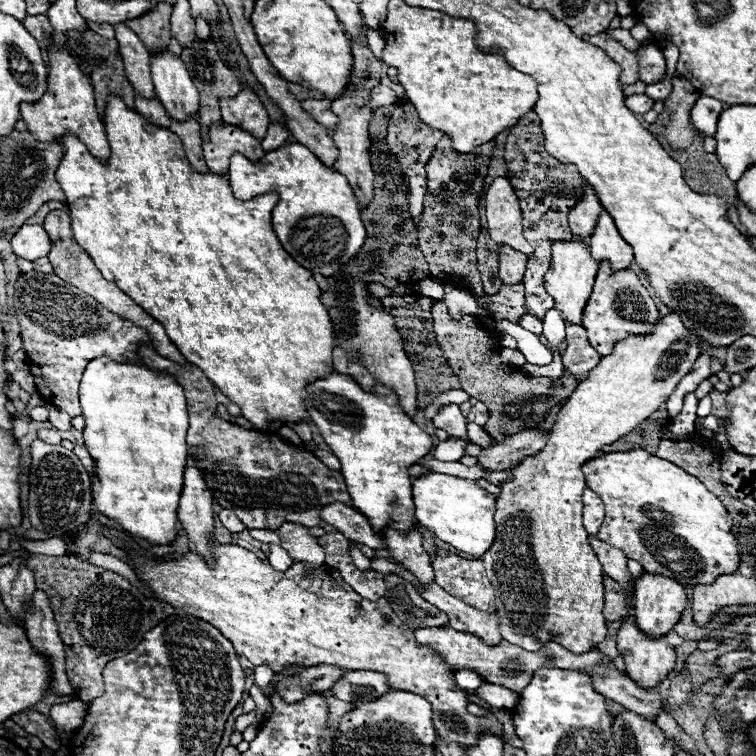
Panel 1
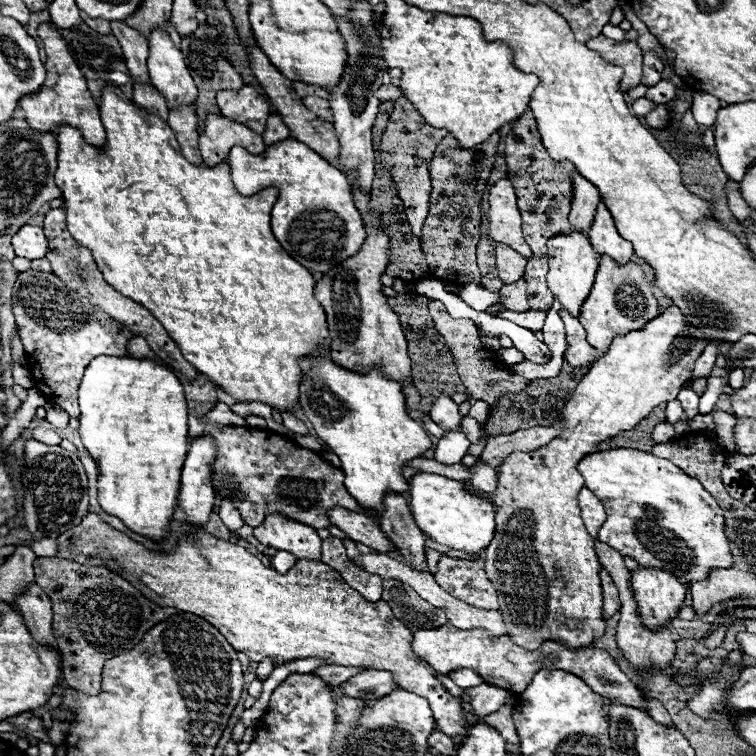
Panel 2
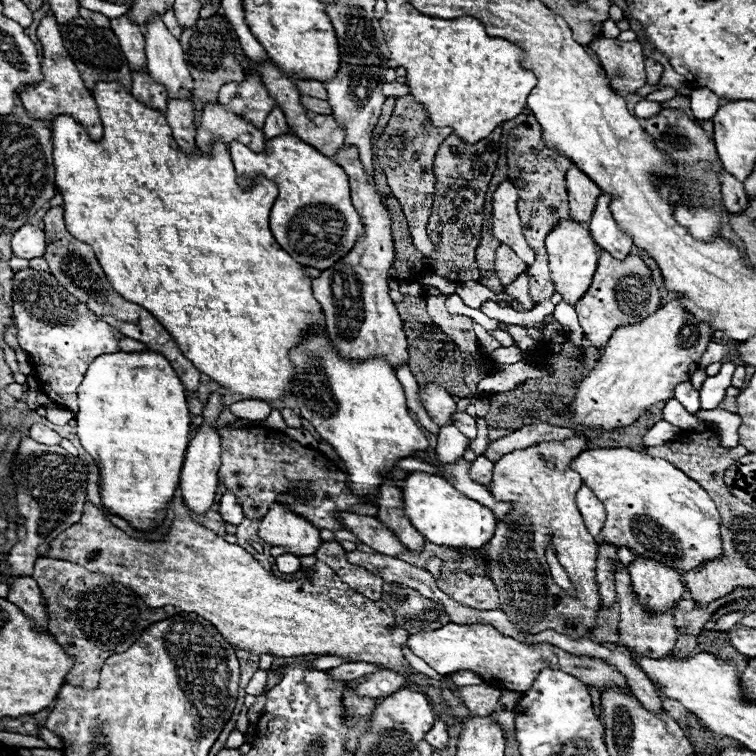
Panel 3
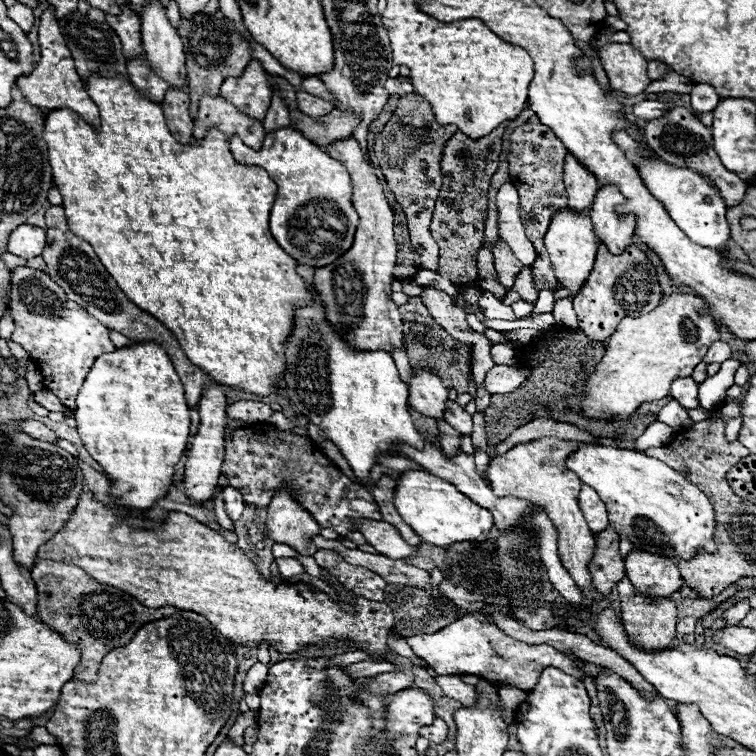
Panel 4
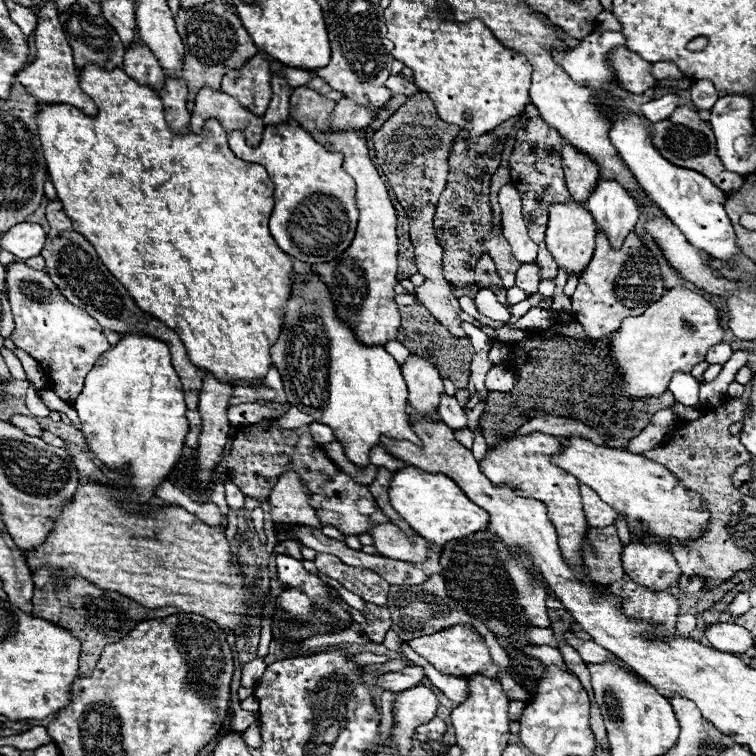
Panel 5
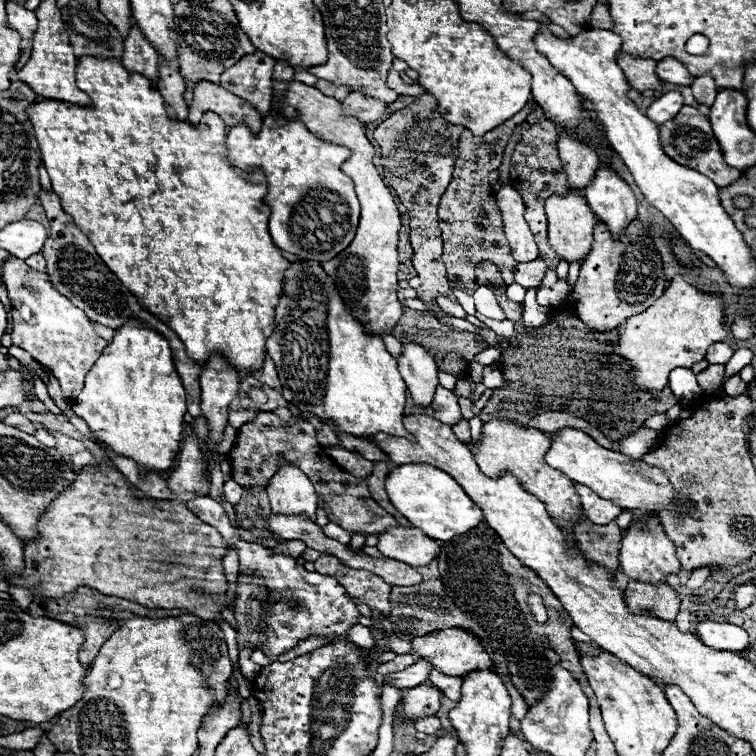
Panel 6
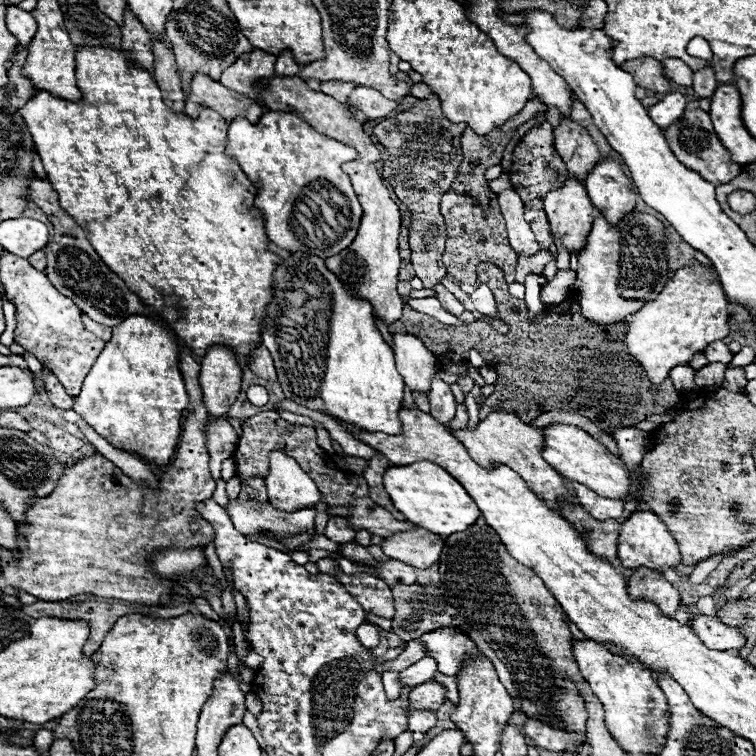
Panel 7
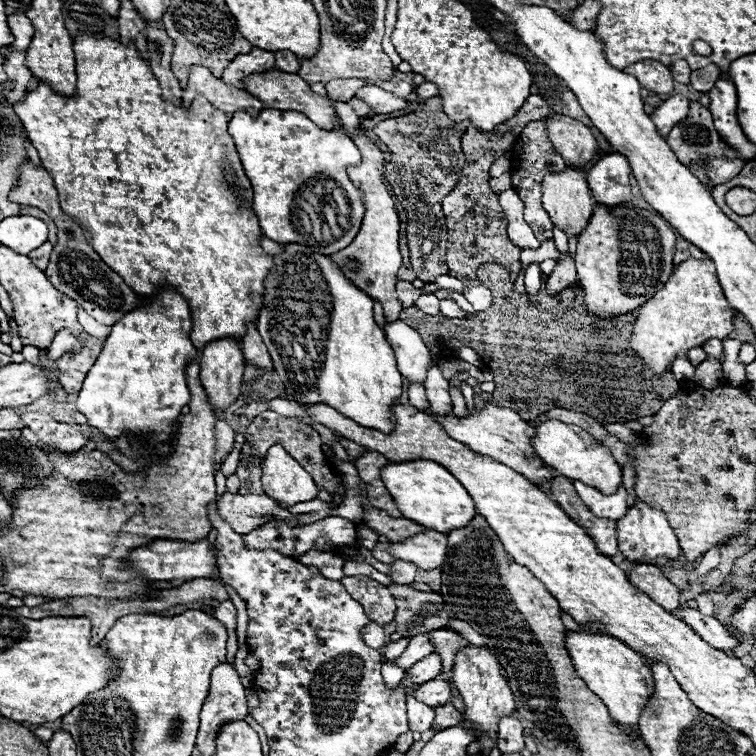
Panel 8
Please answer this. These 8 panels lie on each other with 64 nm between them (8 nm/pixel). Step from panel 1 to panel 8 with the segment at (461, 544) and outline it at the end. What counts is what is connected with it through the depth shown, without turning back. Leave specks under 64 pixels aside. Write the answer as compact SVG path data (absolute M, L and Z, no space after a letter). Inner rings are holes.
M432 460L388 464L388 468L384 468L382 472L382 482L394 498L402 516L428 530L446 534L464 528L478 514L474 508L474 500L468 496L464 486L446 468Z

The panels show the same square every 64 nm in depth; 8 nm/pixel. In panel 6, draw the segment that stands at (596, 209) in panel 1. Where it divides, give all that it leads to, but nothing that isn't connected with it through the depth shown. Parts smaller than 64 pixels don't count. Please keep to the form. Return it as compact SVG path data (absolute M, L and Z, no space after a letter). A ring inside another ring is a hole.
M560 132L558 140L558 152L562 166L568 174L568 184L572 190L584 194L586 186L596 176L596 170L600 168L598 154L592 146L568 136L566 132Z

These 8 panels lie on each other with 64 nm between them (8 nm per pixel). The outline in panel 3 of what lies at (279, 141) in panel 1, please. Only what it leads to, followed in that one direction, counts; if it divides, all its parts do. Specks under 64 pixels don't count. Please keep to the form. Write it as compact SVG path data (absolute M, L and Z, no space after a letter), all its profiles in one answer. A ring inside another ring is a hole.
M278 106L268 114L266 126L262 130L264 130L264 138L266 140L272 140L272 138L276 138L280 134L288 134L290 132L290 128L286 124L286 118L284 118L284 114L282 114L282 110Z

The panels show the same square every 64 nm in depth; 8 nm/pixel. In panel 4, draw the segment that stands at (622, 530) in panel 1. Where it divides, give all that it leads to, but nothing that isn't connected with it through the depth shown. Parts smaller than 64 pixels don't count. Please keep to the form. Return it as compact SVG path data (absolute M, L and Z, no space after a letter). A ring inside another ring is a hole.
M584 444L566 460L566 466L598 492L608 508L608 528L620 536L628 534L626 538L636 550L652 552L672 562L692 560L696 552L716 552L716 514L708 496L662 460L648 458L636 450Z

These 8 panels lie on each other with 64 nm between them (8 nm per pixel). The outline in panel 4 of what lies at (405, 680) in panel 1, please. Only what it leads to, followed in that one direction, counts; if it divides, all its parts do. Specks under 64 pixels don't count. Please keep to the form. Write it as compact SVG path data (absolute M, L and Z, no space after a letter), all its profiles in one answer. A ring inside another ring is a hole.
M82 494L80 504L76 506L76 512L72 514L72 520L68 520L66 528L62 528L52 540L40 546L36 560L56 560L56 562L66 562L66 564L76 564L84 572L88 572L92 578L102 580L104 584L116 586L136 596L136 600L140 600L148 608L174 606L180 610L202 614L232 644L260 646L266 642L268 646L284 654L300 652L306 648L356 646L356 650L362 650L380 660L388 660L388 654L392 652L388 648L388 636L396 632L394 632L394 616L388 604L372 602L362 596L356 596L354 592L348 592L348 588L344 588L336 580L336 576L332 576L328 570L322 570L324 582L332 586L336 590L336 596L342 598L344 604L350 604L356 610L356 614L348 614L340 606L338 600L332 600L326 592L316 590L304 582L274 584L272 580L260 574L256 564L236 544L226 542L222 534L196 522L194 518L182 512L172 512L158 530L138 530L138 528L128 526L112 508L94 500L92 494Z

